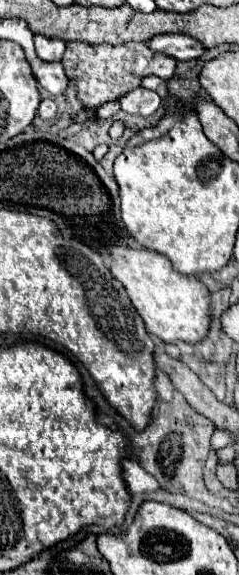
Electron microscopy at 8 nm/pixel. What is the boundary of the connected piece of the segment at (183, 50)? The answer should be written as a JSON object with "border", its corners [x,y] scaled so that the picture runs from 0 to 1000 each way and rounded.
{"border":[[[657,61],[657,64],[632,64],[607,78],[649,92],[732,99],[741,106],[824,103],[858,89],[858,82],[841,82],[824,68],[774,64],[774,61]]]}

